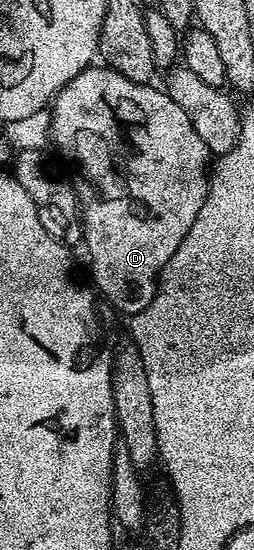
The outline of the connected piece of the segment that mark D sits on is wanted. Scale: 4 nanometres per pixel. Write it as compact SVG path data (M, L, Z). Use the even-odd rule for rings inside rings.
M91 65L86 71L80 71L77 76L66 85L62 91L53 98L51 110L49 111L49 137L52 146L57 146L57 151L65 159L70 159L73 163L78 163L77 175L82 179L81 187L85 191L98 191L101 195L80 196L79 203L79 223L85 226L85 251L89 254L89 267L93 270L92 286L114 307L117 311L122 311L125 317L137 315L151 301L157 292L157 280L161 278L161 271L171 261L175 249L187 237L195 217L199 217L199 209L203 209L203 201L209 192L209 175L207 168L211 163L211 154L205 147L202 138L195 133L195 128L191 121L179 107L169 97L164 90L156 91L149 83L136 83L127 77L123 77L119 72L113 71L104 65Z

